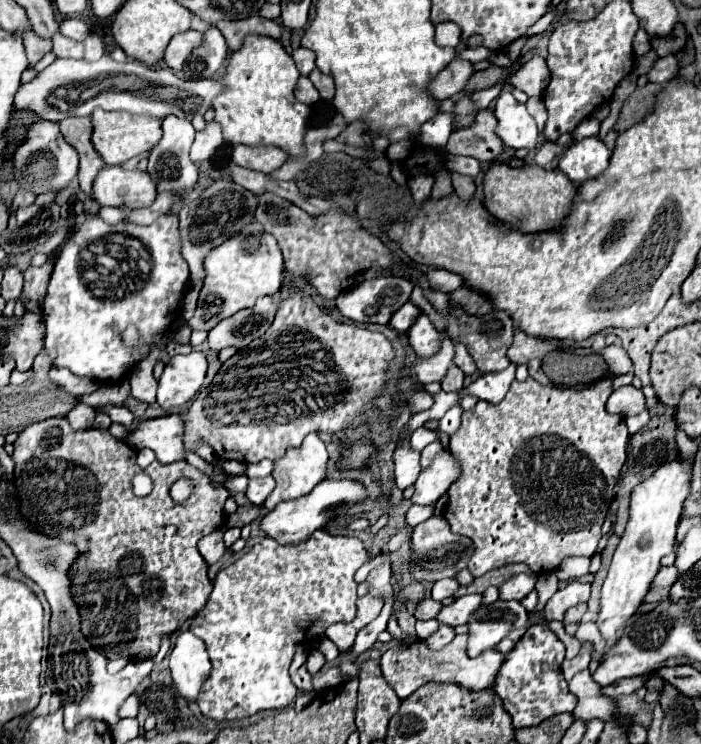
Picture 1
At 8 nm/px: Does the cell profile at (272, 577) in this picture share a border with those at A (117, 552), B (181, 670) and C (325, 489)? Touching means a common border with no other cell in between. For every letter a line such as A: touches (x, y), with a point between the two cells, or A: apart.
A: touches (206, 600)
B: touches (209, 660)
C: touches (292, 544)

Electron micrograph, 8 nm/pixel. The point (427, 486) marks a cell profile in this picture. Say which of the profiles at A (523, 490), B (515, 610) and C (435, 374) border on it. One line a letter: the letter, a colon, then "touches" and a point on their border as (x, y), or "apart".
A: touches (457, 466)
B: apart
C: apart

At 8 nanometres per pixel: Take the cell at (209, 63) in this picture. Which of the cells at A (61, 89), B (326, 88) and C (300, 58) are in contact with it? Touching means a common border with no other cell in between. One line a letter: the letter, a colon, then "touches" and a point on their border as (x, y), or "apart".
A: touches (197, 78)
B: apart
C: apart

